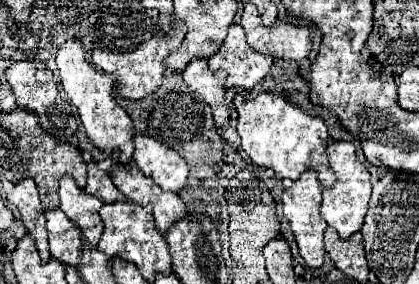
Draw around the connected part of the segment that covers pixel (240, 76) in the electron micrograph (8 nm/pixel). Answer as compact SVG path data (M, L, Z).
M231 25L219 53L209 59L209 69L227 71L227 87L251 91L269 73L271 63L273 59L269 55L255 53L247 45L245 31L241 25Z

